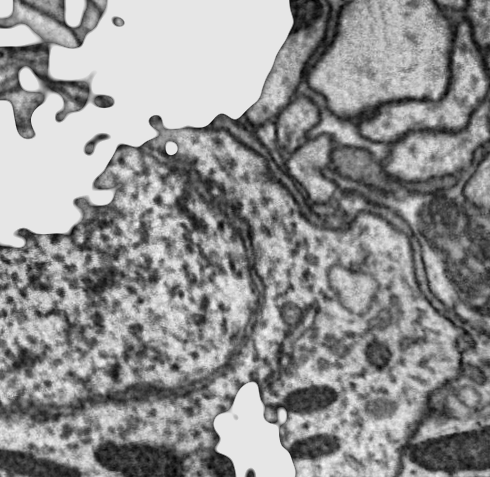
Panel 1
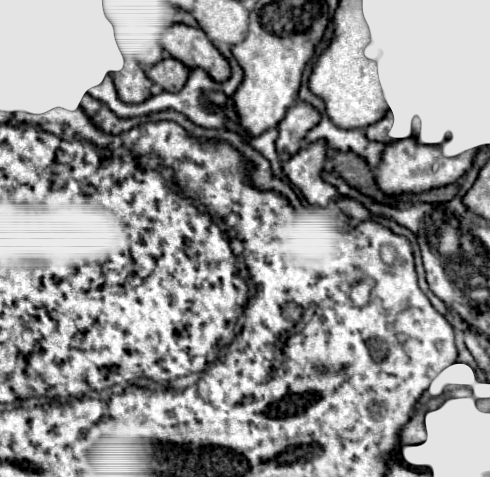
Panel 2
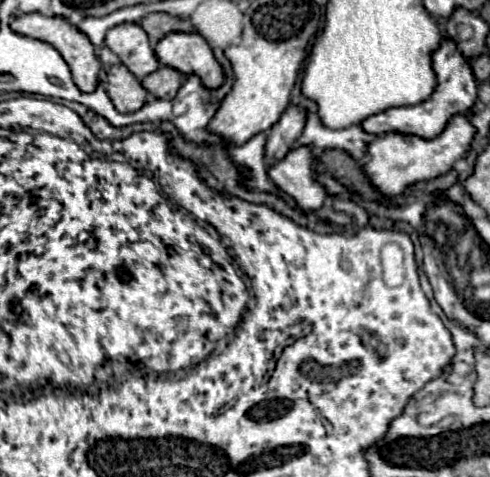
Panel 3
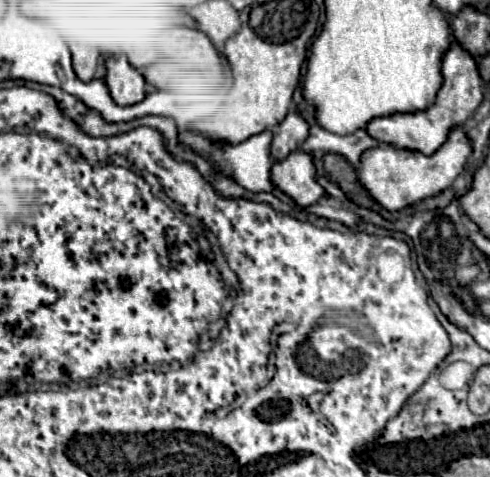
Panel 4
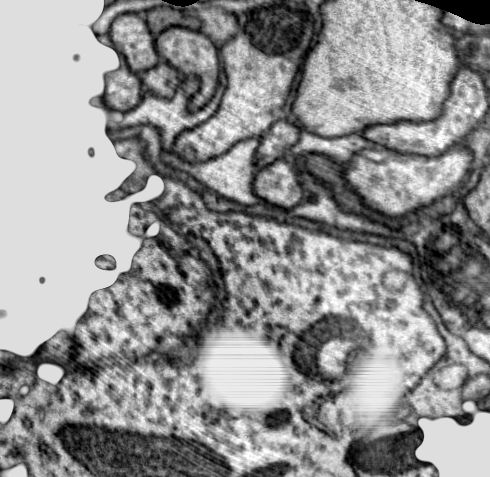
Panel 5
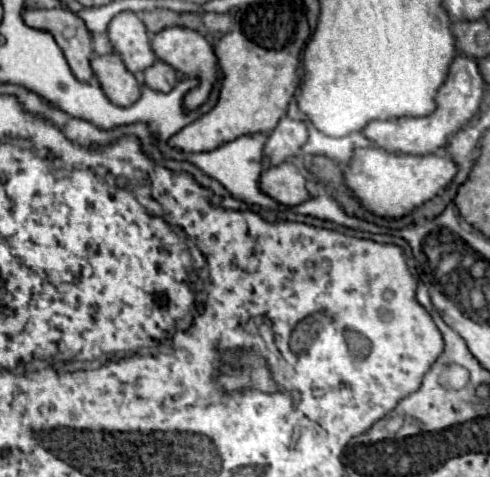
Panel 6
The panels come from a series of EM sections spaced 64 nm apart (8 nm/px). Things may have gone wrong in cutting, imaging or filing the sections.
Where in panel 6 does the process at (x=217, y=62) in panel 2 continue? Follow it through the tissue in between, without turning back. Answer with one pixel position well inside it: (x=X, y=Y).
(x=190, y=54)

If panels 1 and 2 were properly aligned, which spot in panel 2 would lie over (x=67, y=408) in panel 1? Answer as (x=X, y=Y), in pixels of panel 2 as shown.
(x=68, y=409)

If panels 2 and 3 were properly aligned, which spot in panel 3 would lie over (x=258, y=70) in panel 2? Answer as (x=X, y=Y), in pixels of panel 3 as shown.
(x=255, y=72)

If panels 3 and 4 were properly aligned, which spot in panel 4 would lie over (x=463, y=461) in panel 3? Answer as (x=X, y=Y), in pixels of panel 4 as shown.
(x=463, y=466)

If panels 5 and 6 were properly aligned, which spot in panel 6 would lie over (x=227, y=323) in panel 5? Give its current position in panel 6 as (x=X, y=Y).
(x=222, y=320)

